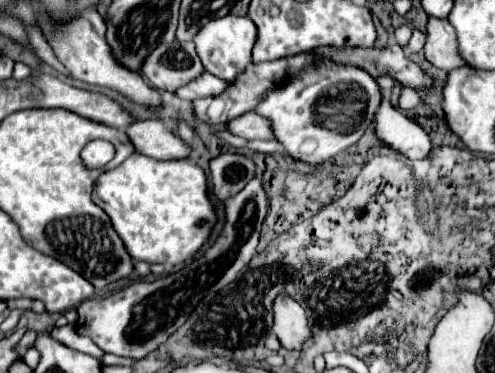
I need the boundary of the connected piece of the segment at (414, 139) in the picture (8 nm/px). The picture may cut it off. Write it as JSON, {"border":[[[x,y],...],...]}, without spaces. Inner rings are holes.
{"border":[[[384,99],[382,107],[378,109],[374,131],[380,143],[408,159],[422,159],[432,149],[426,131],[400,109],[392,107],[388,99]]]}

